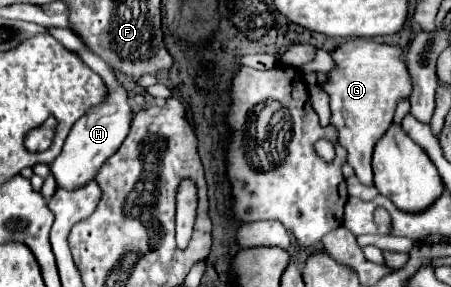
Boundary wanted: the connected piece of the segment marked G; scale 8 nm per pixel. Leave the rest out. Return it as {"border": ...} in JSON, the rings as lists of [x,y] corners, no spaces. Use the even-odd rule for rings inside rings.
{"border":[[[363,38],[347,40],[329,52],[335,68],[327,72],[327,80],[321,84],[321,88],[327,92],[331,102],[331,126],[337,130],[337,142],[347,150],[347,160],[357,178],[367,186],[373,184],[373,148],[391,126],[399,100],[409,98],[413,90],[403,52],[405,46],[377,44]]]}

